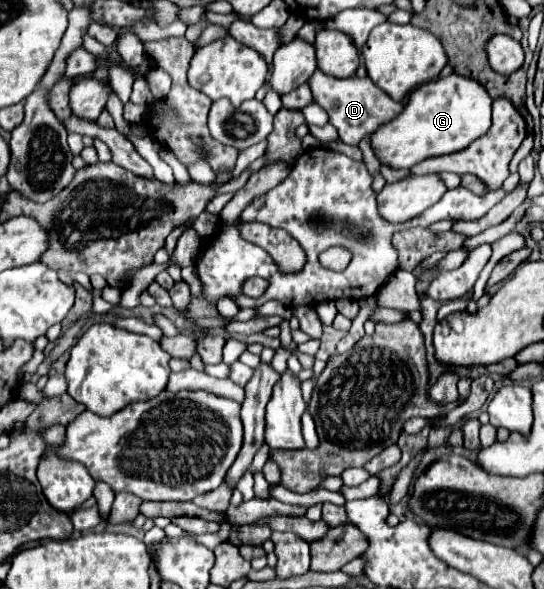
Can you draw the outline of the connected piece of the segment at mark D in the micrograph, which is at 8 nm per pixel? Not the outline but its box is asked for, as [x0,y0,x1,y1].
[307,70,403,146]

